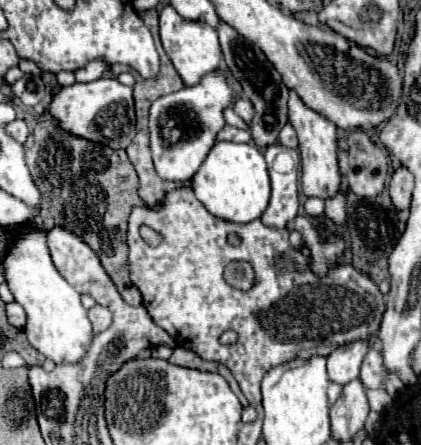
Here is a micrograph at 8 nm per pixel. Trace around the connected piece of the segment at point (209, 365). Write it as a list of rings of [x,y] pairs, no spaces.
[[[175,348],[171,358],[169,358],[171,364],[175,366],[183,366],[183,368],[195,368],[195,370],[201,370],[201,372],[219,372],[223,378],[233,378],[233,374],[221,366],[221,364],[215,364],[215,362],[207,362],[207,360],[201,360],[195,352],[187,350],[187,348]]]

